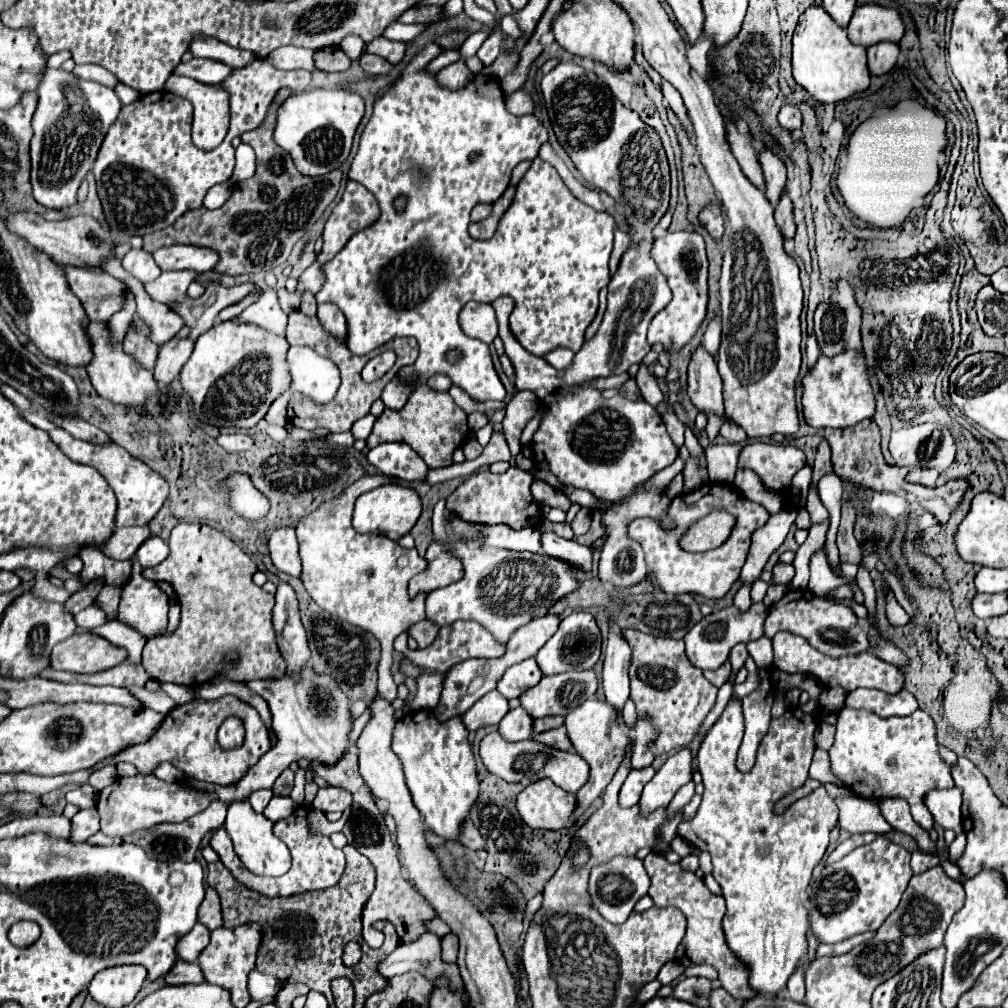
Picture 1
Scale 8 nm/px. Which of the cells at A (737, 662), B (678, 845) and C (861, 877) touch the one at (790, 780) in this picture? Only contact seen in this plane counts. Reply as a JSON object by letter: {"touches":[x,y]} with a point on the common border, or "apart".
{"A":"apart","B":{"touches":[685,840]},"C":{"touches":[808,901]}}

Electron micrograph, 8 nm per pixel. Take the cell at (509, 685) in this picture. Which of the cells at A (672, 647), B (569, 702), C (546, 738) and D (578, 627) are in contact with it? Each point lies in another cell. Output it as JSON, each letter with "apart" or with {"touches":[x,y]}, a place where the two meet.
{"A":"apart","B":{"touches":[530,688]},"C":"apart","D":{"touches":[538,667]}}

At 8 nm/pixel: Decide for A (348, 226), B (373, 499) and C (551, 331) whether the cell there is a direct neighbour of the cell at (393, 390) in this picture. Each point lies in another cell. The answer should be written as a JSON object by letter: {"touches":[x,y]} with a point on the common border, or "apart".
{"A":"apart","B":"apart","C":{"touches":[404,382]}}

